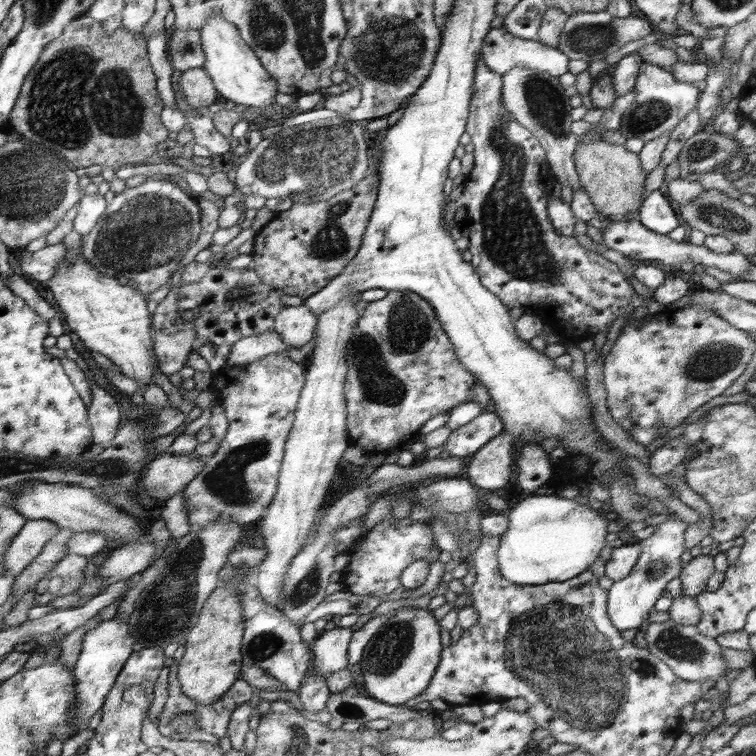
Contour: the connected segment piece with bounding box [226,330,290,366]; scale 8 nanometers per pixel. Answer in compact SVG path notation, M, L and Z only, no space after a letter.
M270 330L259 336L238 339L232 345L232 351L230 351L226 365L246 365L268 354L288 350L289 348L290 345L286 345L275 330Z

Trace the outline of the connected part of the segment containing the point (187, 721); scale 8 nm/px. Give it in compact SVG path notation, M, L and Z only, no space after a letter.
M174 662L169 667L168 680L168 699L164 704L164 709L156 720L159 731L169 738L190 738L191 740L202 740L202 742L210 742L210 744L219 744L220 740L226 736L227 728L232 716L232 712L242 703L249 701L257 690L240 679L232 685L228 692L218 701L214 701L208 705L198 704L194 699L183 694L180 688L180 682L176 678L176 668L178 662Z

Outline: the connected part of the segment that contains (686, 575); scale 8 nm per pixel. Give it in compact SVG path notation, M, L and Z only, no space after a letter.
M707 551L693 558L681 568L680 580L682 581L682 596L695 598L706 591L706 580L714 572L714 553Z

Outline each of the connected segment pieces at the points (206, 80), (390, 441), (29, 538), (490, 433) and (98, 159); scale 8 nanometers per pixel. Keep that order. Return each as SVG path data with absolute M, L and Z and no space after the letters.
M203 68L184 71L179 84L190 107L205 107L207 110L210 104L215 104L218 100L217 88Z
M410 290L388 291L384 298L368 303L348 344L346 398L348 434L352 435L352 444L362 446L370 453L396 448L410 440L408 436L416 434L430 418L472 402L472 388L479 382L459 362L454 349L455 345L443 330L434 307L420 294Z
M27 519L23 530L12 540L5 553L8 576L20 575L41 553L44 546L56 536L60 528L54 523Z
M493 412L480 414L456 430L453 430L443 448L455 457L468 456L478 452L480 447L503 431L502 419Z
M82 14L72 20L64 32L46 47L36 67L28 74L22 94L10 115L9 128L24 139L36 142L36 145L56 150L76 168L98 164L103 168L117 170L124 164L146 164L148 156L158 154L156 146L168 138L168 130L162 122L166 104L160 97L158 76L152 72L150 52L147 51L144 36L128 31L122 25L108 35L103 30L103 23Z

